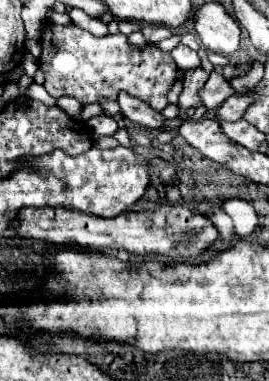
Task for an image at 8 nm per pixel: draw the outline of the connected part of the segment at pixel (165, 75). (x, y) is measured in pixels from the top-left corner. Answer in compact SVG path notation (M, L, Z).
M56 25L53 29L53 34L51 34L51 44L53 44L53 46L43 46L43 52L41 52L41 58L39 58L39 66L41 66L43 74L45 74L45 82L43 82L43 86L45 86L45 90L47 90L53 98L73 96L73 98L79 100L79 104L85 106L85 104L95 104L95 102L99 102L99 100L103 100L103 98L107 98L107 100L115 100L119 92L127 92L127 94L131 94L131 96L135 96L135 98L139 98L139 100L145 100L149 106L153 106L153 108L159 110L159 112L167 106L167 92L169 92L169 88L171 88L177 80L177 66L175 66L171 54L169 54L169 52L163 52L163 50L157 48L155 44L135 46L135 44L131 44L131 42L127 40L125 34L113 34L113 36L109 34L109 36L105 36L105 38L97 38L97 36L89 34L87 30L81 30L81 28L77 28L77 26L69 26L69 28L65 28L60 25Z

